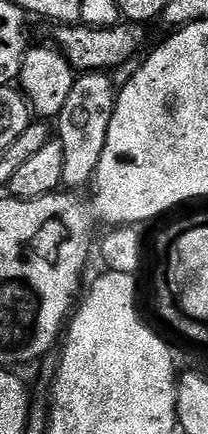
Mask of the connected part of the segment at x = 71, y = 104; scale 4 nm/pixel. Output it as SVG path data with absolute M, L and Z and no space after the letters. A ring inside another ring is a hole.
M83 72L76 77L73 89L65 100L65 108L61 108L57 119L57 141L65 151L65 172L63 173L63 186L68 191L82 191L82 186L90 187L95 181L97 164L101 164L101 152L105 152L105 140L109 136L109 120L113 120L117 87L112 75L107 72Z

